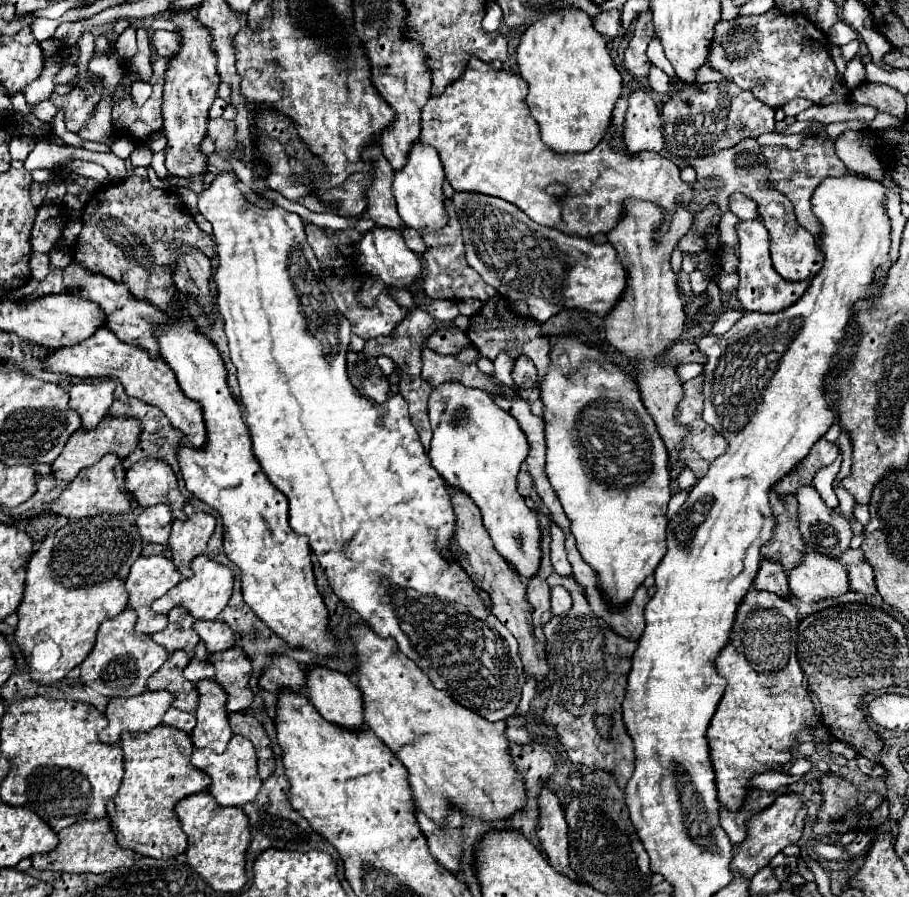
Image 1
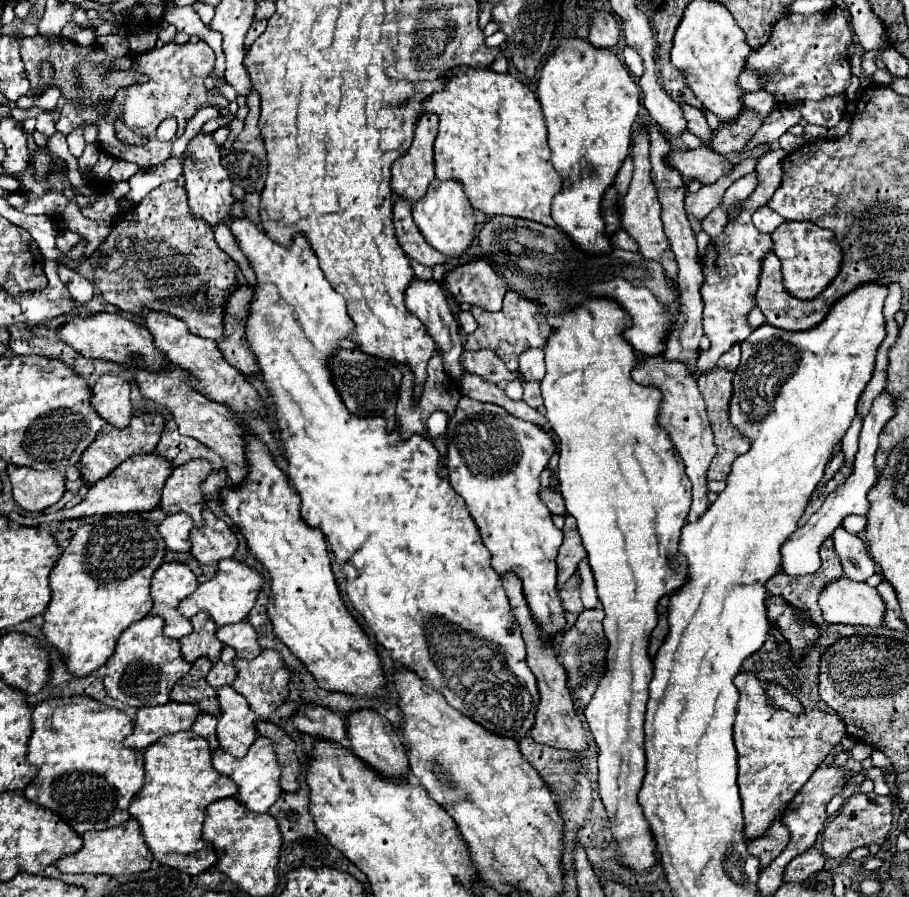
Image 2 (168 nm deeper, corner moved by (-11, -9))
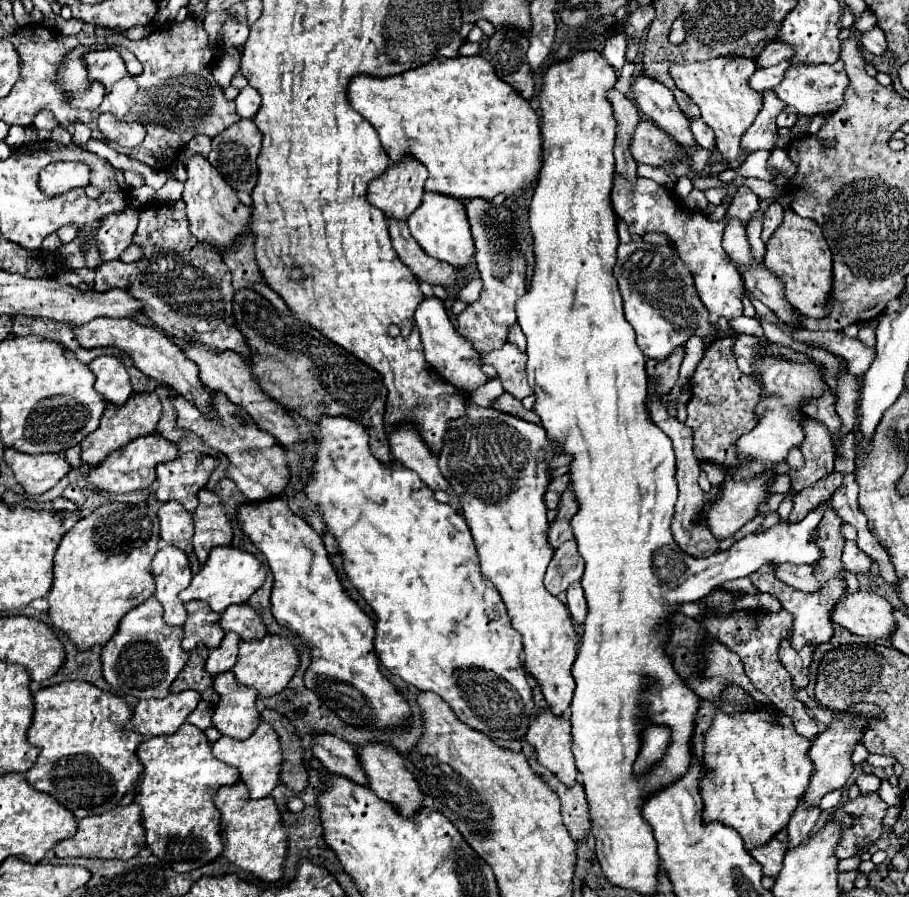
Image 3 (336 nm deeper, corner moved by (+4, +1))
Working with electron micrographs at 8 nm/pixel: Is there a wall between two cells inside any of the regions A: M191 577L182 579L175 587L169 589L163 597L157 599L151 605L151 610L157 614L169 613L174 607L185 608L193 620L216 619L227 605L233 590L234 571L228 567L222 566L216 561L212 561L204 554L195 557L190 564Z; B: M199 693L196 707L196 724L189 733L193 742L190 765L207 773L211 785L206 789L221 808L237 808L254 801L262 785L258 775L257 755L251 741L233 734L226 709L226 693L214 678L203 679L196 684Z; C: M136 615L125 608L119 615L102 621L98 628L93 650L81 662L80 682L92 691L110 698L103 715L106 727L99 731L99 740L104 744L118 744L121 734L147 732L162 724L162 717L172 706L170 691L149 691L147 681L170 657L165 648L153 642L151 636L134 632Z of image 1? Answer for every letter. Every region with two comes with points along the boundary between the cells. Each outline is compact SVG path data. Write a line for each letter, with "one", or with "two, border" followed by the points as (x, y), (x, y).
A: one
B: two, border (234, 734), (222, 752), (217, 753), (208, 747), (194, 748)
C: two, border (146, 690), (126, 697), (115, 696), (110, 698)

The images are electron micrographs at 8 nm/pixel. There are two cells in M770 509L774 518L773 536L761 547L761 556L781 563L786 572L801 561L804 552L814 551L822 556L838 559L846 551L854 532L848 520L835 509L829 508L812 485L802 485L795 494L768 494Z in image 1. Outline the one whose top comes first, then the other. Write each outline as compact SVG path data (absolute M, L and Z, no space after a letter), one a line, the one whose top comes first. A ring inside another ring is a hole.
M802 485L794 494L797 501L798 530L806 544L807 551L822 553L822 556L838 559L846 551L854 532L848 520L835 509L829 508L812 485Z
M768 494L774 518L773 536L761 547L761 556L781 563L786 572L801 561L806 544L798 530L797 501L794 494Z

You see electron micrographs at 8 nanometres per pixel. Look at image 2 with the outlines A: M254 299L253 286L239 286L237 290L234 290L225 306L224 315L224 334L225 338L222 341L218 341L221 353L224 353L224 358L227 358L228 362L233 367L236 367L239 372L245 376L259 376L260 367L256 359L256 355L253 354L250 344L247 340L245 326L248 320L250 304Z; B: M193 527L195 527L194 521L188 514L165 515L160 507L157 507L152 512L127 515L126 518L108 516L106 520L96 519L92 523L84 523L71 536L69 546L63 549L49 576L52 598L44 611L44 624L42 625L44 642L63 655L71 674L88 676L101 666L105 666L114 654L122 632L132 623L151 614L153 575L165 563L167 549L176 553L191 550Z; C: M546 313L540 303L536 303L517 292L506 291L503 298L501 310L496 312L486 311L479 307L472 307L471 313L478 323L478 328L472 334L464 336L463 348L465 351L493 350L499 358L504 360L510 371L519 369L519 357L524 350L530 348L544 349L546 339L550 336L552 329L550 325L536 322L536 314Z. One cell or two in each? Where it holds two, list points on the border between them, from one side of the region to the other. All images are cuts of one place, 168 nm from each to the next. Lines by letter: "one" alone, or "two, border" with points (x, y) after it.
A: one
B: two, border (165, 515), (157, 529), (167, 548)
C: one

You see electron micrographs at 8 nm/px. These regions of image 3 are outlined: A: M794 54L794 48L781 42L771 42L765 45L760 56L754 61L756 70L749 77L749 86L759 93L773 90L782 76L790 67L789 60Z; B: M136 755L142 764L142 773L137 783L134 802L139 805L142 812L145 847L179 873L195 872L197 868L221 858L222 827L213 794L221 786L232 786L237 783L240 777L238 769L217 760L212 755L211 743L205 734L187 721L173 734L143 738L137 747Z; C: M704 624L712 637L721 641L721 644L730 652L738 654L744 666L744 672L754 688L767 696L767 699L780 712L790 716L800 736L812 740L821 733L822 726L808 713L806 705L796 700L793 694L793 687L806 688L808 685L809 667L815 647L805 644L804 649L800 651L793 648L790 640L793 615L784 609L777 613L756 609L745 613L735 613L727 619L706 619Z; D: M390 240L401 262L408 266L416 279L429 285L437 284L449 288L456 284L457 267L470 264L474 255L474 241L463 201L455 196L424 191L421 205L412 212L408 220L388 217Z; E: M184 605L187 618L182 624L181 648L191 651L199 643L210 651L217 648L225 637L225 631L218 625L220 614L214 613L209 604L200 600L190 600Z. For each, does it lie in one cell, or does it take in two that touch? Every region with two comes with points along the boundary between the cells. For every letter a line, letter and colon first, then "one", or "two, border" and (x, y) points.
A: two, border (788, 61), (784, 59), (774, 65), (758, 67), (756, 69)
B: one
C: two, border (789, 637), (786, 636), (779, 642), (777, 655), (784, 669), (791, 677), (794, 686)
D: two, border (406, 220), (409, 233), (423, 250), (432, 257), (456, 267)
E: one

